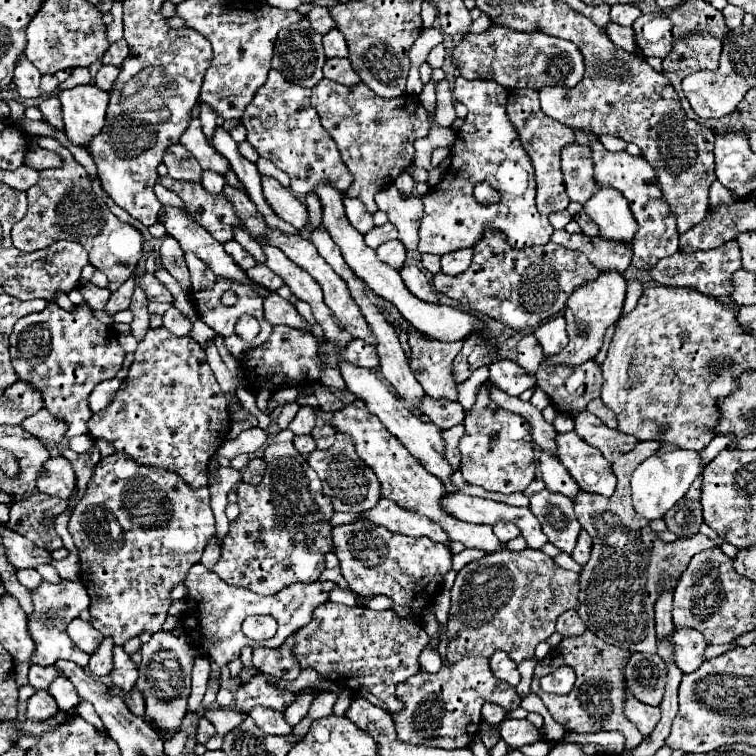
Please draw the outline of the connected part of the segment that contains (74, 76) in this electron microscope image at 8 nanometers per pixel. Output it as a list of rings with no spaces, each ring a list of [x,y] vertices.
[[[76,67],[72,69],[71,75],[62,82],[58,90],[71,89],[78,85],[89,84],[91,81],[91,75],[87,67]]]

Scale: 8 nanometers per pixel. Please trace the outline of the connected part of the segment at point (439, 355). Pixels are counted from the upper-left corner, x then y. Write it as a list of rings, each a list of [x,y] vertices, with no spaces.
[[[417,331],[409,333],[409,365],[415,379],[431,399],[457,399],[457,383],[451,377],[451,363],[463,345],[427,339]]]

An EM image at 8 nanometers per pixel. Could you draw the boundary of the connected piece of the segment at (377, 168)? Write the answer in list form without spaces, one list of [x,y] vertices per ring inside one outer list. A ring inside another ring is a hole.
[[[321,79],[319,85],[313,87],[311,105],[319,113],[323,129],[335,139],[343,163],[355,177],[347,195],[361,199],[365,207],[375,213],[375,193],[395,183],[395,179],[413,161],[413,141],[429,133],[429,115],[423,109],[419,97],[403,95],[399,99],[383,99],[371,93],[371,89],[367,89],[363,83],[355,87],[343,87],[335,81]]]

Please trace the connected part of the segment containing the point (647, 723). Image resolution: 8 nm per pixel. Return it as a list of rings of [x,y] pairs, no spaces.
[[[627,693],[627,699],[625,699],[625,717],[629,721],[633,721],[637,725],[637,729],[641,731],[641,735],[647,739],[651,735],[651,731],[655,729],[655,725],[659,723],[661,713],[659,713],[657,707],[639,703],[637,699],[631,697],[631,693]]]

